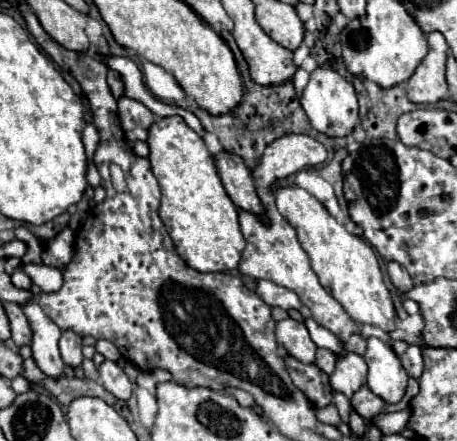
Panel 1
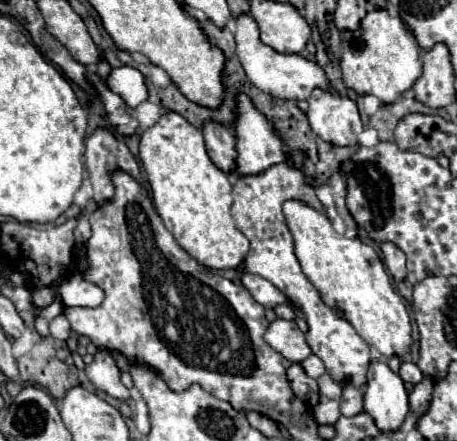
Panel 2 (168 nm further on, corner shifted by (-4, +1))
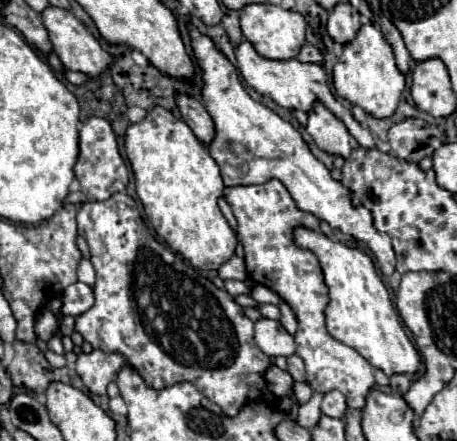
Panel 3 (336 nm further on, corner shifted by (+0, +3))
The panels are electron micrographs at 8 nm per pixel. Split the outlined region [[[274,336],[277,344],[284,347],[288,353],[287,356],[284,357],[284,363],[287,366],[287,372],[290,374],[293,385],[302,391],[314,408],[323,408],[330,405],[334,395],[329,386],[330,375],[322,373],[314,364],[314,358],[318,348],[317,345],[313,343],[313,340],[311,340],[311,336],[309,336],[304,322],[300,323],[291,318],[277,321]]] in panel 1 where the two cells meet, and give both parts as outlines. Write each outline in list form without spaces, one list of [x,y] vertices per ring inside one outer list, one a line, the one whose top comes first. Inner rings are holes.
[[[291,318],[277,321],[274,336],[277,344],[284,347],[288,355],[301,363],[314,364],[318,348],[311,340],[304,322],[300,323]]]
[[[287,354],[284,357],[291,382],[307,397],[314,408],[330,405],[334,393],[329,386],[329,376],[322,373],[315,364],[305,364]]]

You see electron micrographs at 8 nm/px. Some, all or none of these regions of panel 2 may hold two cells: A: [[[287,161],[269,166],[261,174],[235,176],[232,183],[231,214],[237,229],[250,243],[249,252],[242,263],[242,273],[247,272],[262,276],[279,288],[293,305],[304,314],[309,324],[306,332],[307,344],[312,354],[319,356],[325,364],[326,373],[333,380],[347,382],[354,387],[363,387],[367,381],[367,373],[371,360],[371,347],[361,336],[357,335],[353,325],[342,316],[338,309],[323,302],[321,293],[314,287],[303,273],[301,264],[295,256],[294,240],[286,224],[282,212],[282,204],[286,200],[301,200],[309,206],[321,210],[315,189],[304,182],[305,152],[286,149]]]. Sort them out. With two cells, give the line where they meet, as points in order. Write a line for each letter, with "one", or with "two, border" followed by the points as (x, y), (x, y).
A: one

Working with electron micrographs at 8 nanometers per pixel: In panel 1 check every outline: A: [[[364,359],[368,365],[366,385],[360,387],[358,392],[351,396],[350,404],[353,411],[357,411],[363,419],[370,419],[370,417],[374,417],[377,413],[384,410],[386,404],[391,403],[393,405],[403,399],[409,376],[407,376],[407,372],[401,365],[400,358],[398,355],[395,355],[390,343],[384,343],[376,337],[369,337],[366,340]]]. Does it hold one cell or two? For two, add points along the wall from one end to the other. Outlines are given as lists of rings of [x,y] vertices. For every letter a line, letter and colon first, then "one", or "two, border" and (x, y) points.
A: two, border (365, 387), (376, 394), (386, 403)

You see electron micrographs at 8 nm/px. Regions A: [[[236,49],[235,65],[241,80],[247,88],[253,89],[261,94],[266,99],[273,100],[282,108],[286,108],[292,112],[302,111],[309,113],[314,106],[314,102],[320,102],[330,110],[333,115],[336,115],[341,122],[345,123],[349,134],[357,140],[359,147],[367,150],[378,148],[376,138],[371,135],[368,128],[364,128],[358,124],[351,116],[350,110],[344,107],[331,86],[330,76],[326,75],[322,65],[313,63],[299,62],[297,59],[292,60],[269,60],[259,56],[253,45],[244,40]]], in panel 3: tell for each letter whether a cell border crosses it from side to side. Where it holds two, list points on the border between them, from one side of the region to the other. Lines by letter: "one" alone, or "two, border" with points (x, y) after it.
A: one

